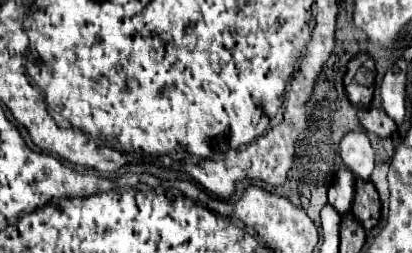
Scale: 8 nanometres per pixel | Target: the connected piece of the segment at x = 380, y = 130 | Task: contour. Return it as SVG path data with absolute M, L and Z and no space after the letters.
M358 109L358 119L366 131L376 133L378 137L390 137L396 129L396 123L382 109Z

